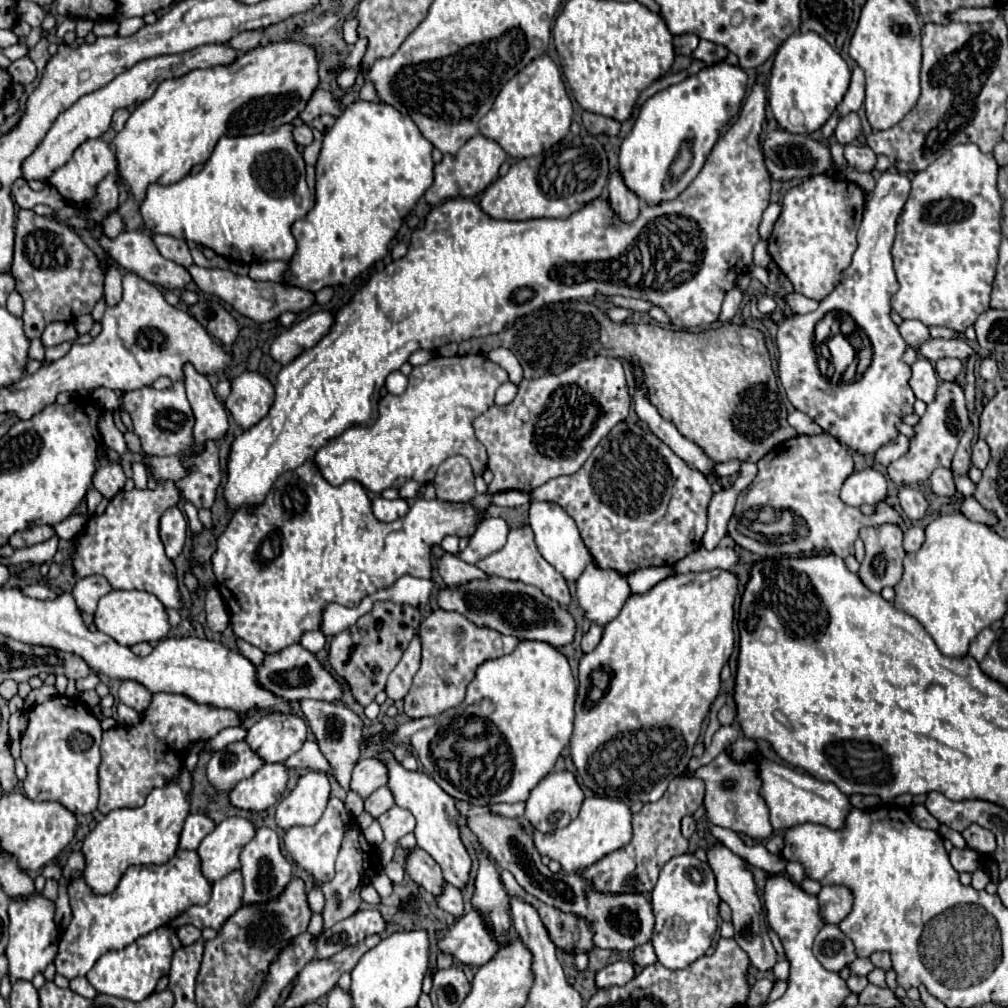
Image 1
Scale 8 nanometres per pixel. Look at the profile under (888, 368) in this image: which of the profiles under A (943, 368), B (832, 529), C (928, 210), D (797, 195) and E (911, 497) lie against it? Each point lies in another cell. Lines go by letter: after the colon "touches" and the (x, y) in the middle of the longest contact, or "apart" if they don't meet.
A: apart
B: touches (838, 439)
C: touches (893, 243)
D: touches (852, 254)
E: apart

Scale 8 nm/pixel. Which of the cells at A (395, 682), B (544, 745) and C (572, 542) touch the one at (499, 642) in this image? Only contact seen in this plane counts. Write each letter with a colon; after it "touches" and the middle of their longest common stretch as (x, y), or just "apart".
A: touches (419, 665)
B: touches (468, 684)
C: apart

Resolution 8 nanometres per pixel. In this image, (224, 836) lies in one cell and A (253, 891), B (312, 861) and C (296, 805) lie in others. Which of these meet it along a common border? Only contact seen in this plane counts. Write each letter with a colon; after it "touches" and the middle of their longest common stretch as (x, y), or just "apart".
A: touches (244, 846)
B: apart
C: apart

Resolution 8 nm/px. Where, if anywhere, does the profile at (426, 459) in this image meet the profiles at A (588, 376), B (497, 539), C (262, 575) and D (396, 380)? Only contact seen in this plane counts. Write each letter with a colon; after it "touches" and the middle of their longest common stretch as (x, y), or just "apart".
A: touches (478, 438)
B: apart
C: touches (341, 483)
D: touches (402, 392)

